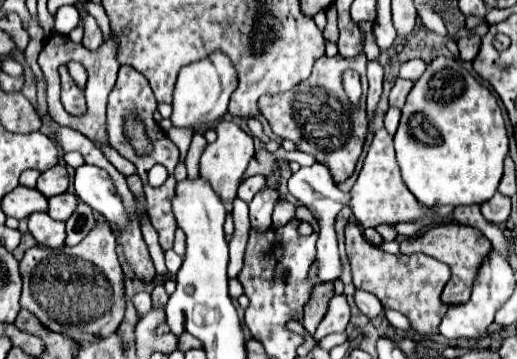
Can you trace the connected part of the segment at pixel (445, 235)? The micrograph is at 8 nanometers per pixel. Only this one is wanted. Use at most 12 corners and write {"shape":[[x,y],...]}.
{"shape":[[459,223],[401,241],[451,267],[441,299],[467,303],[491,243]]}

